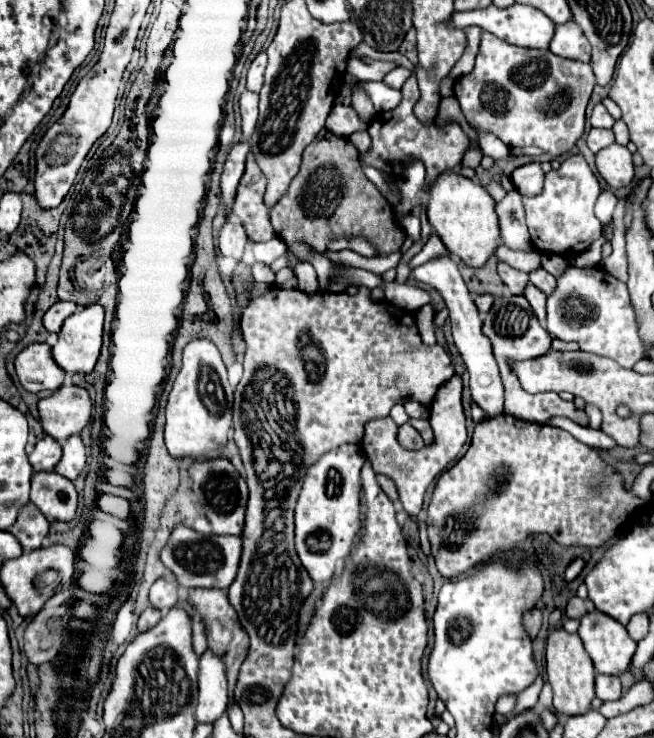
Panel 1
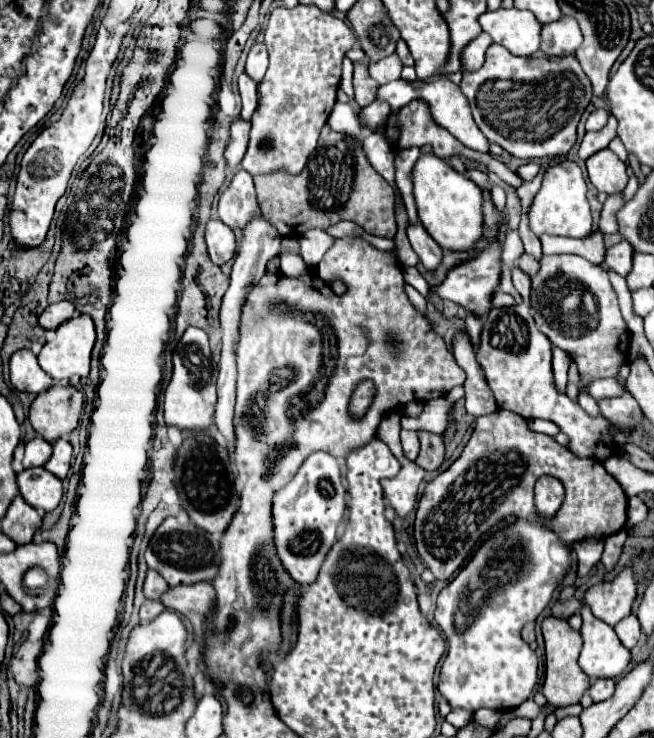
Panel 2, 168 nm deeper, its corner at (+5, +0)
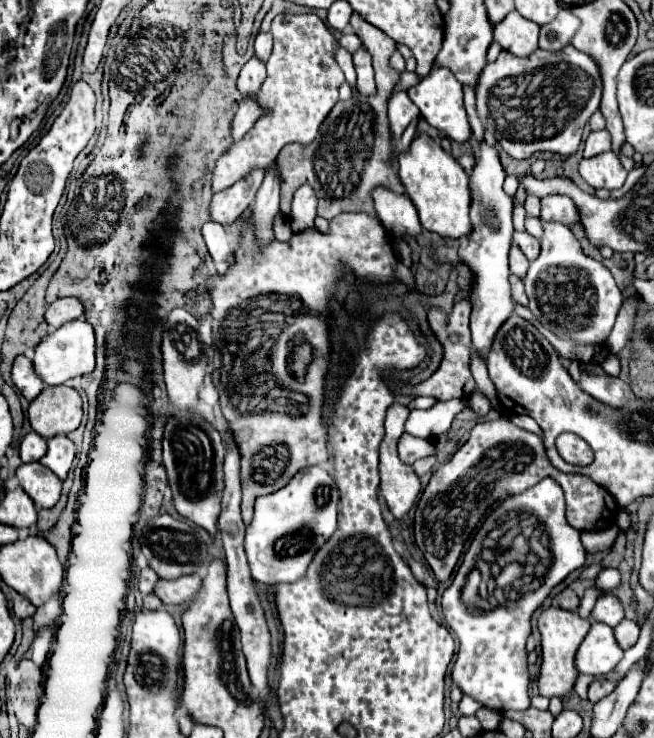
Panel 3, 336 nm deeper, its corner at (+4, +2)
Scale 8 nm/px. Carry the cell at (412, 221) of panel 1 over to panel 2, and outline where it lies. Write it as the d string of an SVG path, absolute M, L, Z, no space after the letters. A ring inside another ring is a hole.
M377 131L371 133L363 141L363 149L367 154L367 157L377 173L382 175L388 183L396 186L395 182L395 165L394 165L394 153L387 140L384 138L381 132Z

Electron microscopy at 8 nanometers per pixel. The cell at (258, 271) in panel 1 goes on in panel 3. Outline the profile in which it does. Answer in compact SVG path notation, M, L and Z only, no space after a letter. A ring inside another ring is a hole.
M255 169L249 177L243 177L235 185L215 193L211 199L211 219L221 225L233 225L251 205L257 189L261 187L263 173L265 169Z

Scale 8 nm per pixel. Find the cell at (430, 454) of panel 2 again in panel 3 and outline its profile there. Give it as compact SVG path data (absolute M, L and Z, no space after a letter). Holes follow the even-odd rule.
M431 455L431 457L425 457L425 459L421 459L421 461L415 461L415 463L413 463L413 469L415 469L417 475L421 477L421 475L425 475L427 471L431 471L431 469L435 467L435 463L437 463L437 455Z

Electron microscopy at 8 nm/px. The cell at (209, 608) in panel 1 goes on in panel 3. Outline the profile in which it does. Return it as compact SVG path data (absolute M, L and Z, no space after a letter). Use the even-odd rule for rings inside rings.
M195 573L189 577L181 577L177 581L161 579L155 585L155 595L167 605L187 605L195 599L199 589L201 589L201 577Z

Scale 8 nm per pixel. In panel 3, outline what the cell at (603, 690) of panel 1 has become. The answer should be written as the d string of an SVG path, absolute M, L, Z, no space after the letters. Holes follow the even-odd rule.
M593 681L589 685L589 701L599 703L603 697L607 697L615 689L615 683L611 681Z

